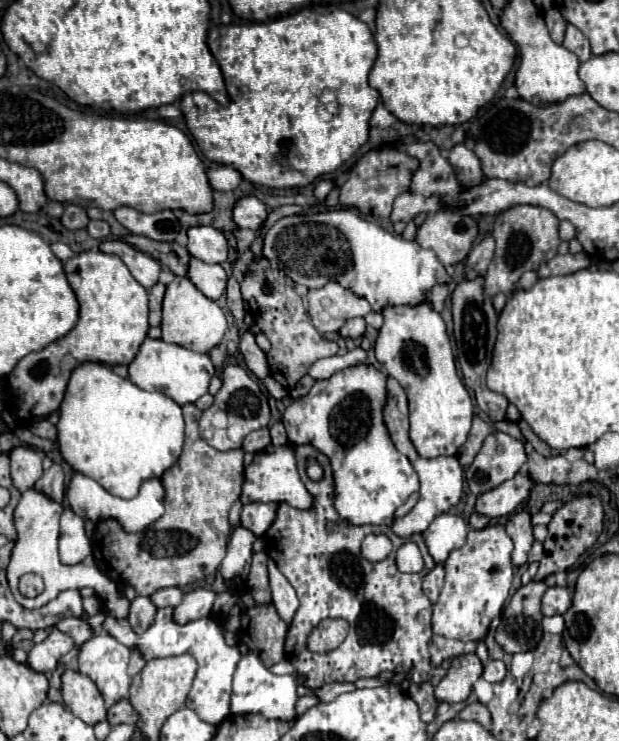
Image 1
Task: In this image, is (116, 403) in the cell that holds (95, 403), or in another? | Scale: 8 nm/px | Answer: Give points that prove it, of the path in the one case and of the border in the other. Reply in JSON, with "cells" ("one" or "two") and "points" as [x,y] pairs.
{"cells":"one","points":[[105,403]]}

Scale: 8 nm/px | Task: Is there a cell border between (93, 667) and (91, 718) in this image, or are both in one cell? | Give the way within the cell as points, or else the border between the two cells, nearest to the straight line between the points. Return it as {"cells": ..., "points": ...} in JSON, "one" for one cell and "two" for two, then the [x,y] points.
{"cells":"two","points":[[76,668],[83,675],[90,677],[93,683],[97,685],[97,689],[101,692],[107,708]]}

